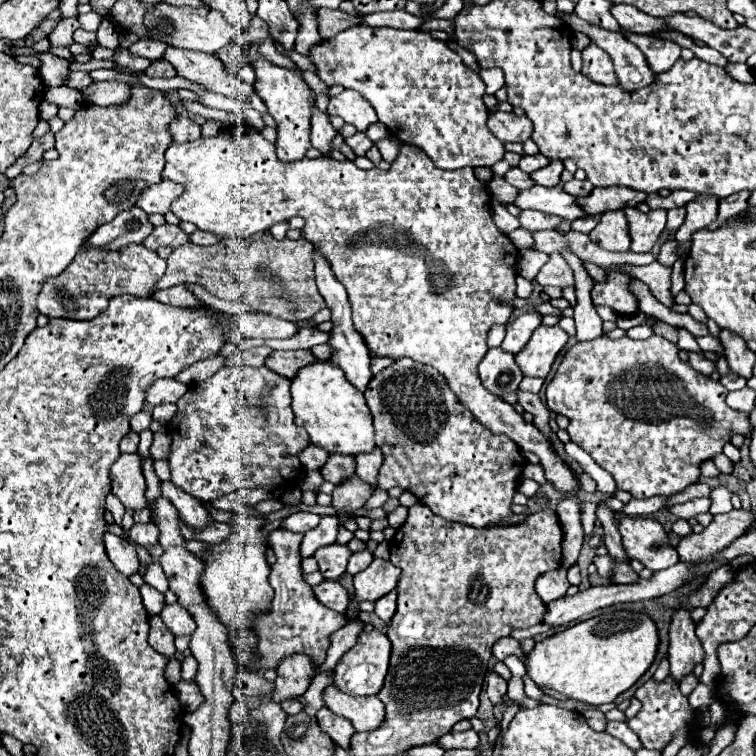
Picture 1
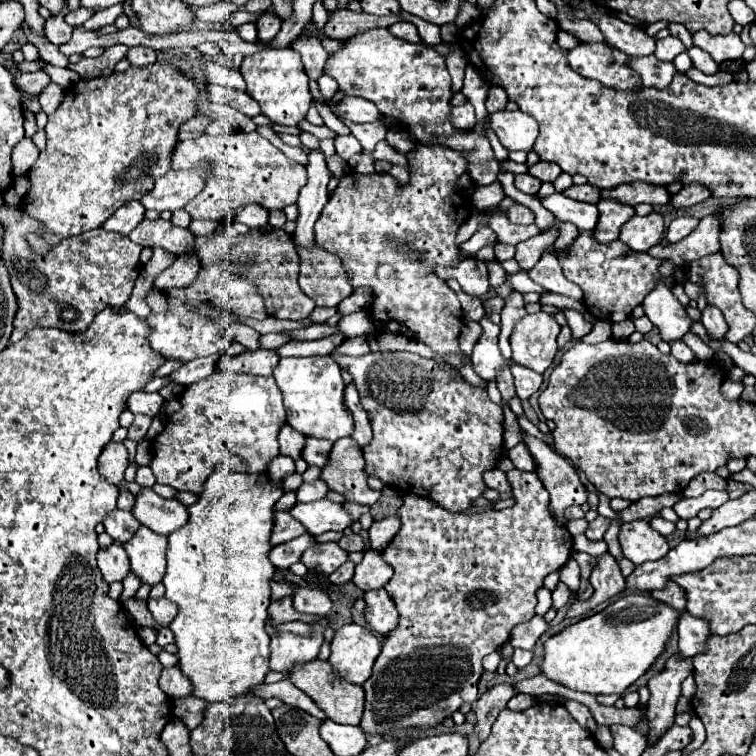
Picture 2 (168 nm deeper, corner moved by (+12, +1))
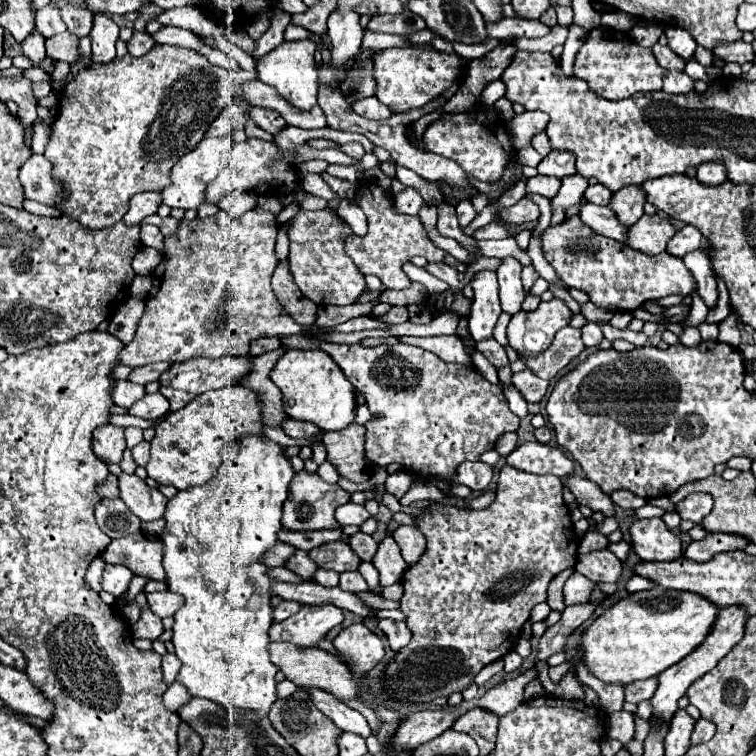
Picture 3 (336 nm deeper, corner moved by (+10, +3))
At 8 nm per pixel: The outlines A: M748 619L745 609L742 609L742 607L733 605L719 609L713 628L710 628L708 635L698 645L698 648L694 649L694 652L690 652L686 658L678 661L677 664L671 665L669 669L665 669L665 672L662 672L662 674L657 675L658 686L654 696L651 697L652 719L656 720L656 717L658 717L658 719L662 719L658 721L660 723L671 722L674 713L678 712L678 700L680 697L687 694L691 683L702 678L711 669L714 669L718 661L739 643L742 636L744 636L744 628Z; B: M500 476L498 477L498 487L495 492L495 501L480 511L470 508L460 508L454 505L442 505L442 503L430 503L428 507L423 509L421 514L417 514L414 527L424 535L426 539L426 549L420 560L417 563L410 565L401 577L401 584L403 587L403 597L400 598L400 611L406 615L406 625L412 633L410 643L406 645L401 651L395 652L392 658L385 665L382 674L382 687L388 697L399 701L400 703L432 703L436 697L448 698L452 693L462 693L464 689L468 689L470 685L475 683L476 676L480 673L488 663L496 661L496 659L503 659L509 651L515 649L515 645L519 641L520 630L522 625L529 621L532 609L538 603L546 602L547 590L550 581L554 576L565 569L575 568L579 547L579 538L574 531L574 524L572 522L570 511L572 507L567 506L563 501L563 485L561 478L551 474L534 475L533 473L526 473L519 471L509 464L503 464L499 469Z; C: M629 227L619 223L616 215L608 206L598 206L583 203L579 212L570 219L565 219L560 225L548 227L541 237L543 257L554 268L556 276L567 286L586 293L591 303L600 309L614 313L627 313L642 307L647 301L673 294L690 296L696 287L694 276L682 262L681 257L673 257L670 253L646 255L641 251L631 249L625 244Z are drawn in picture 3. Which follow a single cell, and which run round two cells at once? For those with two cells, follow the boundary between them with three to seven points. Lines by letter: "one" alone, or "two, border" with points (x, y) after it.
A: one
B: one
C: two, border (578, 214), (579, 218), (587, 226), (599, 234), (624, 242)

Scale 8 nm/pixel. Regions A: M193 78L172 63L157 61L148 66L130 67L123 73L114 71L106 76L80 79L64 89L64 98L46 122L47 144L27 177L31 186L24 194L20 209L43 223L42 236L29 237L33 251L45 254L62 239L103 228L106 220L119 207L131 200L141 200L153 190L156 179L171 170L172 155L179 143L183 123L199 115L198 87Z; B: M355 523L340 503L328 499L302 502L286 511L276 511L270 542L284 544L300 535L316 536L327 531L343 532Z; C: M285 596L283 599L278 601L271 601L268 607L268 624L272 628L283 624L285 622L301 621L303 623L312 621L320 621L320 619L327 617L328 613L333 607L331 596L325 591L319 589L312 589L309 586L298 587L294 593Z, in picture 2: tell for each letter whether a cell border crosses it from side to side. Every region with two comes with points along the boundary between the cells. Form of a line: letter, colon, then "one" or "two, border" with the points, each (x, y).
A: one
B: two, border (291, 510), (291, 514), (308, 532)
C: two, border (293, 593), (292, 604), (296, 610), (309, 614), (318, 614), (323, 617)

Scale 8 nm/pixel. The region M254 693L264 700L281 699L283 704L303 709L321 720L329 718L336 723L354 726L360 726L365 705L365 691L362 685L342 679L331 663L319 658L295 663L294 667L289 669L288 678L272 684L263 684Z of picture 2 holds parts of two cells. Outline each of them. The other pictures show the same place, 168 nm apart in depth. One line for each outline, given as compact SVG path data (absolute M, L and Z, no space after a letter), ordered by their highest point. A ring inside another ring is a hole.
M316 658L308 662L295 663L294 667L289 669L287 679L309 695L330 720L340 724L360 726L365 705L364 688L362 685L342 679L327 660Z
M287 678L272 684L263 684L255 690L255 695L264 700L268 698L278 698L283 701L283 704L289 707L296 707L307 711L308 714L321 719L326 720L327 715L321 710L320 706L316 704L309 695L306 695L304 691L295 687Z

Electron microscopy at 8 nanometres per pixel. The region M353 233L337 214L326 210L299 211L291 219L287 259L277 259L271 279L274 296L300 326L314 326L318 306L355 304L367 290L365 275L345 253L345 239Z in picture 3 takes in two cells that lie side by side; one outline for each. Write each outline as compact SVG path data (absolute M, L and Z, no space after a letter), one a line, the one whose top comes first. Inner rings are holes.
M326 210L299 211L291 219L289 267L295 284L316 306L355 304L367 290L365 275L345 253L345 239L353 233L337 214Z
M277 259L271 286L280 305L286 310L286 313L290 314L290 317L294 318L298 325L314 326L318 306L308 299L300 291L298 285L295 284L288 259L283 261L282 259Z

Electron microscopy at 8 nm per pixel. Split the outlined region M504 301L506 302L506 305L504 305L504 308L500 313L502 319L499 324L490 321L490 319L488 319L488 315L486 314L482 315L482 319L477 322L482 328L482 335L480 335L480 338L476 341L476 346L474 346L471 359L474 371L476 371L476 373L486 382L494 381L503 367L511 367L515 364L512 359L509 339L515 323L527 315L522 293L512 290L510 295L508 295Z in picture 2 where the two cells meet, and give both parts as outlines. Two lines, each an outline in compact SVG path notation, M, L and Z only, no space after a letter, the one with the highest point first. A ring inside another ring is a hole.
M512 290L510 295L508 295L504 301L506 302L506 305L504 305L504 308L500 313L502 319L499 323L501 328L499 350L504 360L509 362L509 366L511 367L515 362L512 359L511 345L509 343L510 335L515 323L517 323L518 320L523 319L523 317L527 315L527 311L525 309L522 293L519 293L516 290Z
M482 315L482 319L477 323L482 328L482 335L478 341L471 356L474 371L484 381L494 381L503 367L510 367L499 350L499 336L501 328L490 319L488 315Z

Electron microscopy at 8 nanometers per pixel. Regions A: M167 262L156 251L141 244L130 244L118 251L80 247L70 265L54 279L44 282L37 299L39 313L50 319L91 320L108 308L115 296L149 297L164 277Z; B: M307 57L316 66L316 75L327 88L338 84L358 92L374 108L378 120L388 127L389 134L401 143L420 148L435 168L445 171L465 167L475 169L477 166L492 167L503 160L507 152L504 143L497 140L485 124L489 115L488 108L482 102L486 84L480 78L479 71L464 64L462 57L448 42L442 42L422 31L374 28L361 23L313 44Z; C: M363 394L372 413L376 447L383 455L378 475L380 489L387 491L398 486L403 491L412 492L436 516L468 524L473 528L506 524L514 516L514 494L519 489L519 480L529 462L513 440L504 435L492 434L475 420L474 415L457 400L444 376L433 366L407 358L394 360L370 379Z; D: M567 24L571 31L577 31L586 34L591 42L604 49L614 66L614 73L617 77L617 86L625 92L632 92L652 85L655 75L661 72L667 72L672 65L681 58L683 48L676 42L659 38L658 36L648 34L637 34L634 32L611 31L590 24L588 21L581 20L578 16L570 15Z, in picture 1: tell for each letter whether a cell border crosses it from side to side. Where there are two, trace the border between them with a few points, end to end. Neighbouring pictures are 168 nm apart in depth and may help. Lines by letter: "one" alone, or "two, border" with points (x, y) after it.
A: one
B: one
C: one
D: two, border (625, 32), (624, 36), (641, 52), (654, 75)

